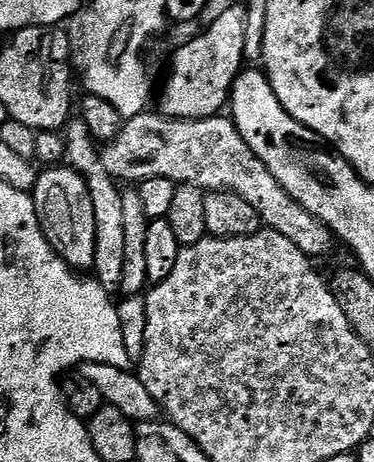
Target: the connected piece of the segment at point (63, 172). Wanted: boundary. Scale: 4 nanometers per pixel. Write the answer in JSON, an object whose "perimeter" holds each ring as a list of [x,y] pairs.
{"perimeter":[[[66,164],[44,169],[35,182],[33,197],[41,232],[53,252],[76,272],[94,271],[97,228],[93,220],[93,200],[89,200],[89,188],[83,177]]]}

